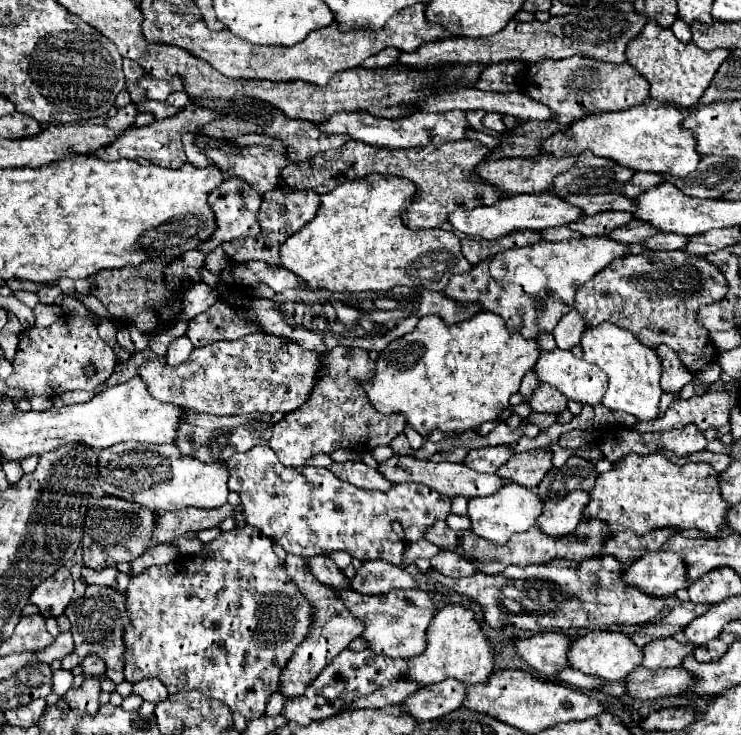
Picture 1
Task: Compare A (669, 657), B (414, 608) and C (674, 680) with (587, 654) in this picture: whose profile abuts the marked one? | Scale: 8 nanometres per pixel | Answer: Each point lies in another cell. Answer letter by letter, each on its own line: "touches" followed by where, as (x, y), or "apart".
A: touches (642, 655)
B: apart
C: touches (630, 672)

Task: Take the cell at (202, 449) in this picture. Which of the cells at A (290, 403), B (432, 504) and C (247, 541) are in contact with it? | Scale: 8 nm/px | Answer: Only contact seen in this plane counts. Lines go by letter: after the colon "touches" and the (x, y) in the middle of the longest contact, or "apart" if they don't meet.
A: touches (227, 415)
B: touches (247, 451)
C: apart

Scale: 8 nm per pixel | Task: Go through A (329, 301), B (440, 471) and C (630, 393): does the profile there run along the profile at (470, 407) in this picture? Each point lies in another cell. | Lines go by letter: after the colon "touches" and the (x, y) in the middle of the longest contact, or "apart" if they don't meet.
A: touches (427, 315)
B: apart
C: apart

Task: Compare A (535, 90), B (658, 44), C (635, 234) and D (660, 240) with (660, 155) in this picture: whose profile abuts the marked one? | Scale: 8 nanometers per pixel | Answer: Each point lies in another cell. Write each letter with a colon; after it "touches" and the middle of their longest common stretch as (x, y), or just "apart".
A: touches (620, 110)
B: touches (663, 103)
C: apart
D: apart

